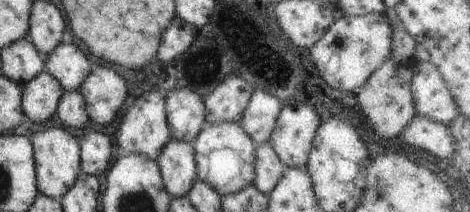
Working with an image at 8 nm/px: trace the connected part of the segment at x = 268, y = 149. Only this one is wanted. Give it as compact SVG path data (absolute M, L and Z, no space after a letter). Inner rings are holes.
M270 142L258 145L255 152L255 183L262 194L269 195L282 178L287 166L278 158Z

